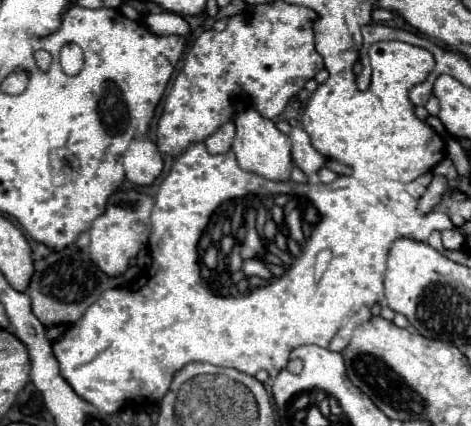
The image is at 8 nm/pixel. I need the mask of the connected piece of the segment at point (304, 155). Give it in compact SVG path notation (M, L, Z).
M291 128L287 132L289 140L291 140L291 156L293 156L293 162L297 168L301 168L307 176L319 172L325 164L325 156L321 156L313 146L311 146L311 140L309 140L309 134L301 128Z

